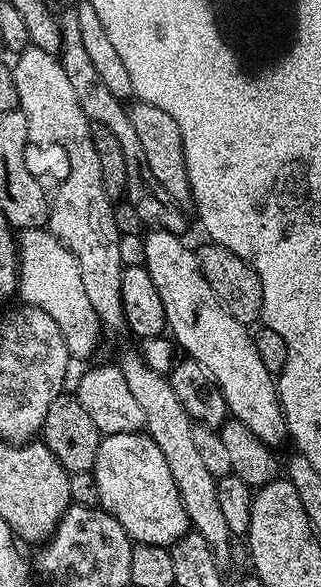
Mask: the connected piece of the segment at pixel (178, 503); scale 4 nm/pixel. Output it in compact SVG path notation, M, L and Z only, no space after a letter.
M120 432L105 435L96 452L92 473L96 488L100 488L101 509L108 511L135 543L169 548L191 529L168 460L164 460L164 452L156 448L156 440L152 440L149 434Z

